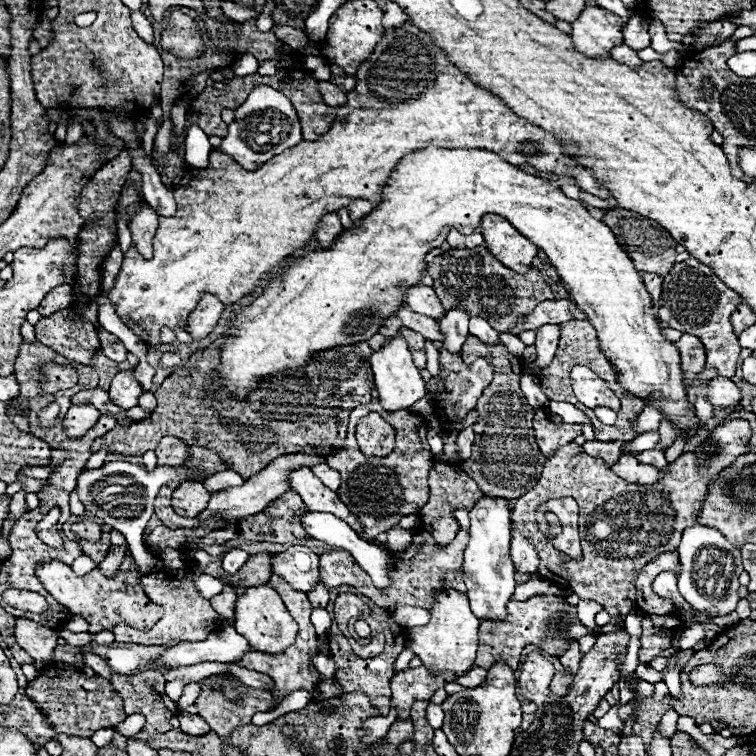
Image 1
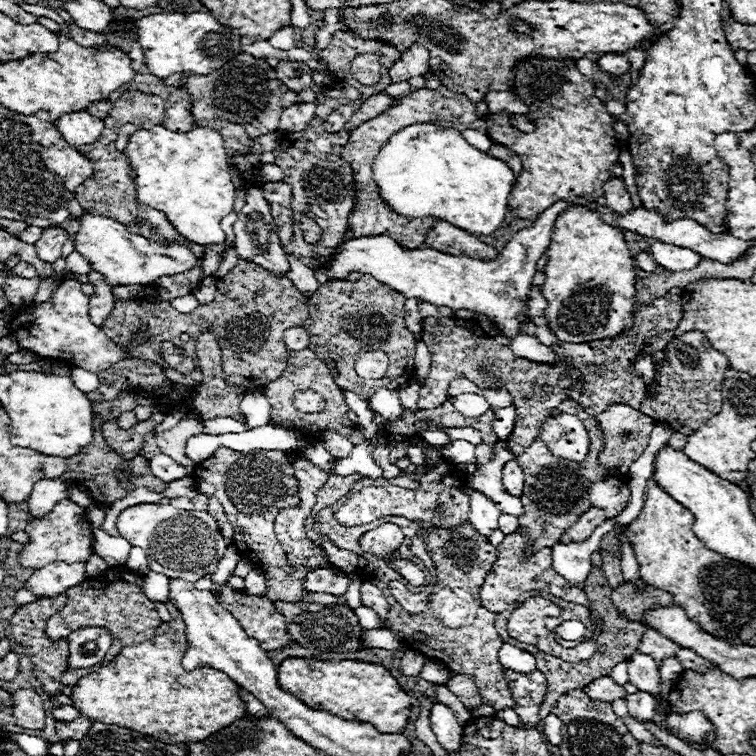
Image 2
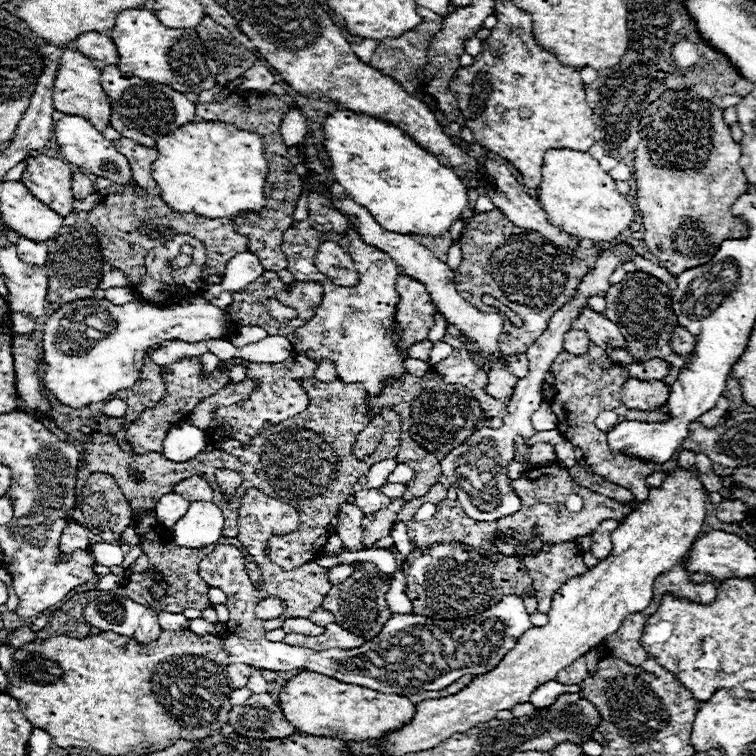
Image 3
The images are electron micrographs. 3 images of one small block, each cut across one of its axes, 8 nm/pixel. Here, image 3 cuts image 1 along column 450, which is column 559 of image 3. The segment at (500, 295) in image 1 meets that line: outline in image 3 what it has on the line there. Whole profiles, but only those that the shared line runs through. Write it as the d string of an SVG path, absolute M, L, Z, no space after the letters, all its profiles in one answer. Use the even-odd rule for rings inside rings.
M498 208L476 214L460 236L462 246L462 264L456 270L456 290L462 294L466 302L472 306L480 304L484 294L498 298L502 304L512 308L522 316L524 326L514 328L510 324L510 334L500 334L498 346L506 356L522 354L538 340L538 336L546 330L550 316L560 310L574 294L578 282L588 272L588 264L576 256L560 252L538 232L522 230L514 226ZM474 244L490 244L490 246L474 246Z

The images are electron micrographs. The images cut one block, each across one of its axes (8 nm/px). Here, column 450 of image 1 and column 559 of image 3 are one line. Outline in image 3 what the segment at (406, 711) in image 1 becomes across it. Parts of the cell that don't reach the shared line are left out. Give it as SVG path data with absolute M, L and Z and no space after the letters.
M578 658L574 664L570 664L566 670L558 672L558 682L562 684L578 684L588 676L588 666L586 666L586 658Z

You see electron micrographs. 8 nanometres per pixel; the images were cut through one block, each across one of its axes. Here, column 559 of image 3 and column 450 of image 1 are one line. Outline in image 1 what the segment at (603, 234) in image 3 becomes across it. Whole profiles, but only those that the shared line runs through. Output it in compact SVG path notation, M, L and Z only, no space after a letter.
M430 146L402 158L382 188L382 202L376 206L374 214L368 214L362 226L354 224L354 230L344 230L340 234L342 238L338 238L330 248L308 252L300 256L290 268L274 274L262 296L258 296L246 310L240 310L236 318L232 318L230 330L226 334L228 338L224 338L224 344L220 346L222 362L218 372L222 386L226 386L238 398L246 398L250 388L258 386L266 374L274 374L284 368L300 368L310 360L310 354L320 350L370 340L370 336L374 336L384 326L384 320L404 304L402 284L410 286L420 280L420 274L426 270L424 256L428 250L440 246L446 240L448 228L472 234L480 226L484 214L504 216L514 224L516 230L520 230L520 234L524 234L530 242L546 252L572 300L594 324L600 348L618 368L620 384L646 402L658 402L662 416L676 424L678 434L686 432L688 438L694 436L700 422L694 414L694 408L688 404L678 348L660 334L658 320L654 318L652 310L652 300L642 284L640 272L634 270L632 260L620 248L612 230L604 222L592 218L578 200L564 196L560 188L550 186L538 176L522 172L518 166L512 166L490 150Z

